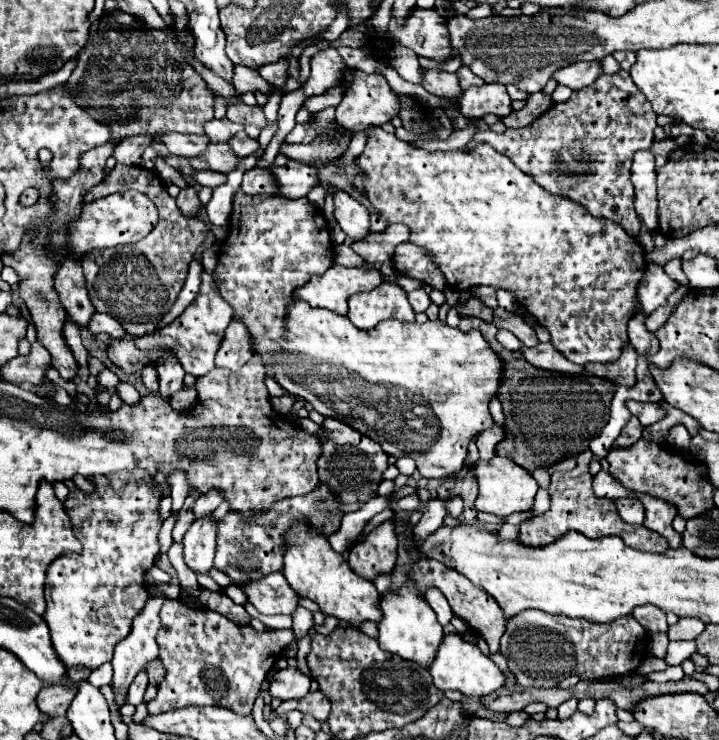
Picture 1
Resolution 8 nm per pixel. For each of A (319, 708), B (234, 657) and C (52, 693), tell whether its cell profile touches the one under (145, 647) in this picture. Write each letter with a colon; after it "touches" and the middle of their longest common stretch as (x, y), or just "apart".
A: apart
B: touches (160, 627)
C: apart

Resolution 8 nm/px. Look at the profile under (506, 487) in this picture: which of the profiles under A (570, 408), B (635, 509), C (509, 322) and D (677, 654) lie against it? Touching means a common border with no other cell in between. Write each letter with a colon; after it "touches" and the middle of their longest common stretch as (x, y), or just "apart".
A: touches (515, 462)
B: apart
C: apart
D: apart

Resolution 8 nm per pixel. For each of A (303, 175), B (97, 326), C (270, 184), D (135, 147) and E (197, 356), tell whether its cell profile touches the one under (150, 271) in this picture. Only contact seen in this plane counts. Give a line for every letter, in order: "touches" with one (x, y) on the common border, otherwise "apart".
A: apart
B: touches (115, 319)
C: apart
D: touches (127, 164)
E: touches (146, 333)

